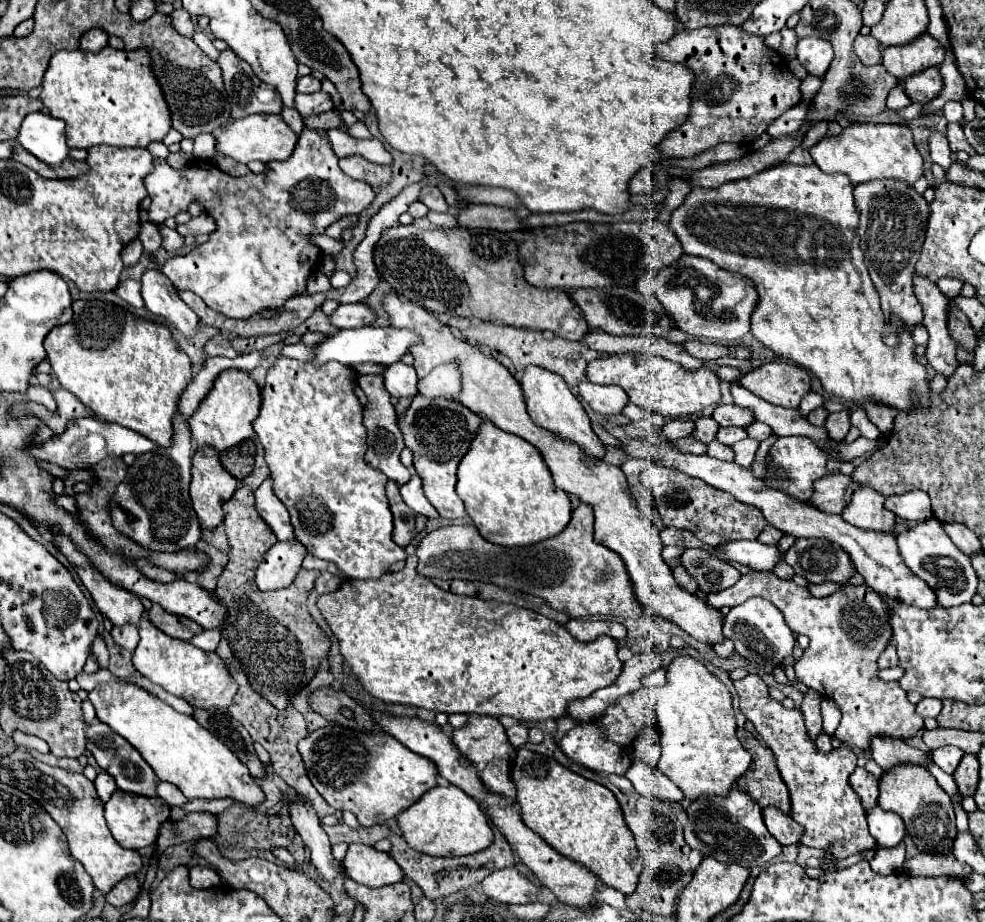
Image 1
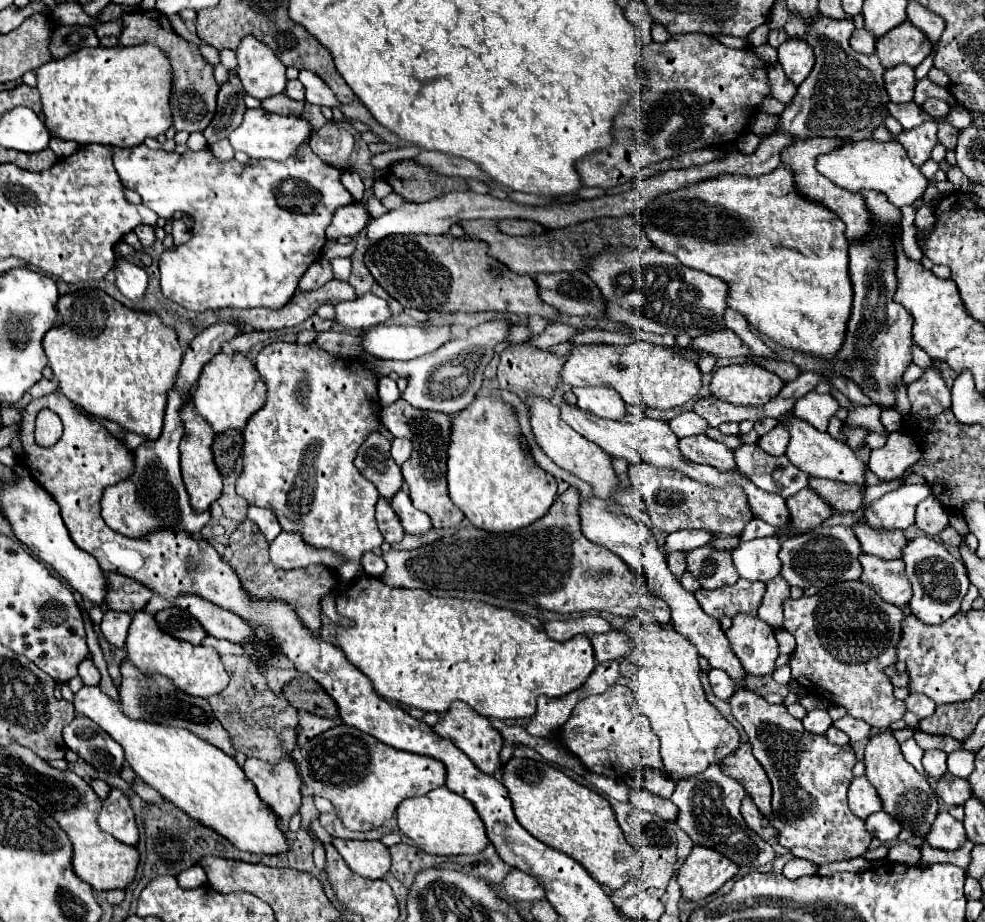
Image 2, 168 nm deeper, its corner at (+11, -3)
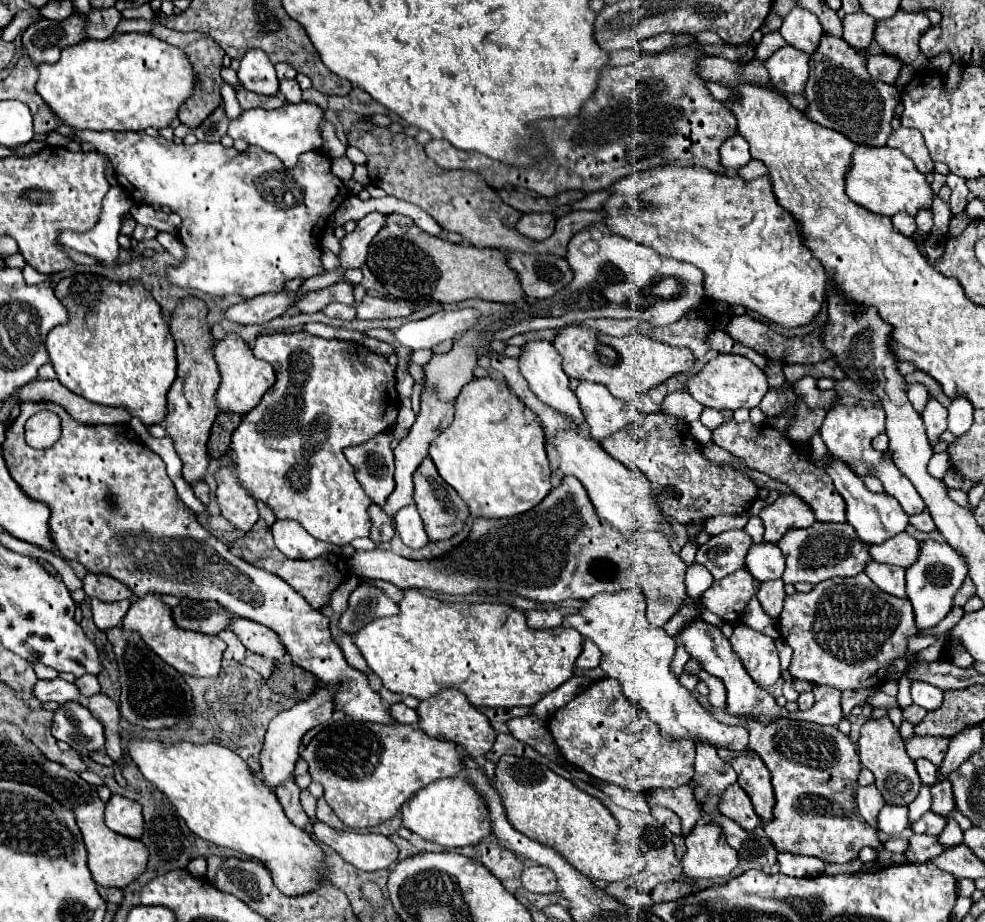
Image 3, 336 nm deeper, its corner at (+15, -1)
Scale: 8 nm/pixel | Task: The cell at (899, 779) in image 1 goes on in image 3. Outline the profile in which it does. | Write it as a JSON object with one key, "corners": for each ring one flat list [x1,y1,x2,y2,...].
{"corners":[[882,716,878,720,868,720,862,728,860,728,860,740,858,740,858,754,860,754,860,762,864,768,868,768,874,778,876,778,876,788,880,790,880,794,884,796,884,800,888,804,900,804,900,806,908,806,916,796,918,790,922,786,914,760,906,754,906,746,904,740,898,732,898,728,892,724,892,720,888,716]]}

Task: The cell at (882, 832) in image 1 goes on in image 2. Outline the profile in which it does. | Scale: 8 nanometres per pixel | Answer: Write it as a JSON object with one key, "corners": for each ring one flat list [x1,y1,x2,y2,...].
{"corners":[[884,810,870,814,870,816,864,820,864,824,866,824,866,830,868,830,874,838,878,838,882,844,896,840,896,836,898,836,900,830,902,830,900,824,898,824,892,816,888,816]]}

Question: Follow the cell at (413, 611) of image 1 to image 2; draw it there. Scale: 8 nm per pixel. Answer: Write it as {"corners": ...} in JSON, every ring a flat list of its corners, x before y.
{"corners":[[364,576,364,580,358,578,352,584,348,584,348,588,344,592,340,592,338,598,336,598,336,610,338,610,340,616,352,620,352,626,340,626,340,624,336,624,336,644,346,654,348,662,352,662,362,674,366,674,370,678,376,694,382,696,384,700,396,700,396,702,400,702,404,706,420,708,424,712,444,714,454,700,462,700,462,702,466,702,478,714,482,714,486,718,500,718,500,720,532,718,536,714,536,700,538,700,538,696,556,698,556,696,570,694,570,692,578,690,580,686,584,686,586,680,588,680,588,676,596,668,596,658,594,658,594,652,592,652,592,644,590,644,590,638,586,634,578,634,578,636,574,636,568,642,556,642,556,640,550,640,548,638,548,634,544,632,544,626,542,626,542,622,538,618,532,618,532,616,526,616,526,614,520,614,520,612,514,612,514,610,498,608,498,606,486,604,486,602,478,602,478,600,436,598,428,590,392,588,388,584,382,584,382,580,380,578,374,578,374,576]]}

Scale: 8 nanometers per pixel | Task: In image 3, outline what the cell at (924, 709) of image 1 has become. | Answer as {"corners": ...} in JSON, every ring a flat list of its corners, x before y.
{"corners":[[920,680,912,682,912,700,918,706,926,710,936,710,942,704,942,698,944,698,944,692,940,688,928,686,926,682,920,682]]}

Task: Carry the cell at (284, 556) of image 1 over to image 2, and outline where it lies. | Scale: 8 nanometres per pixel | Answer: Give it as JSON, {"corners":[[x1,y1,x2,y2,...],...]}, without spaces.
{"corners":[[280,532,278,538,270,544,270,562,280,570,304,568,310,564,324,564,328,568,340,566,340,558,330,550,310,548,298,534]]}

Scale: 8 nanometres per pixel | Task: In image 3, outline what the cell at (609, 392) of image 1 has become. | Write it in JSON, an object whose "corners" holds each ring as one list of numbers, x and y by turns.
{"corners":[[580,382,576,388,580,410,590,426,590,434,600,442,630,422,630,406,612,396,604,384]]}

